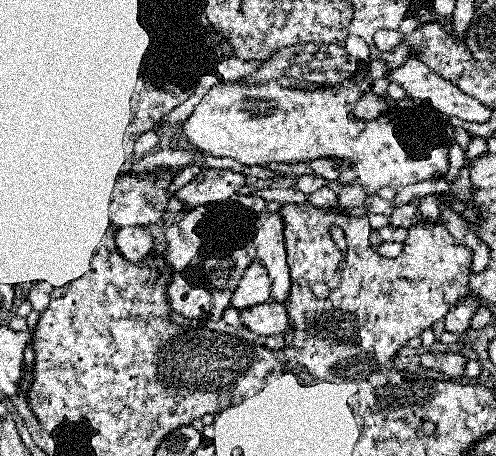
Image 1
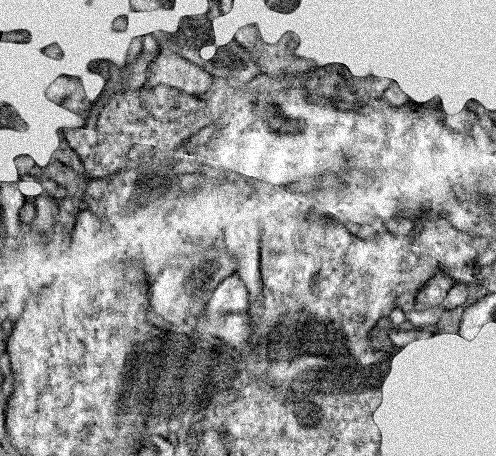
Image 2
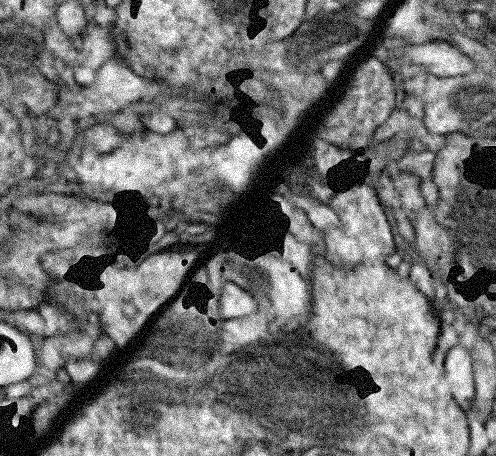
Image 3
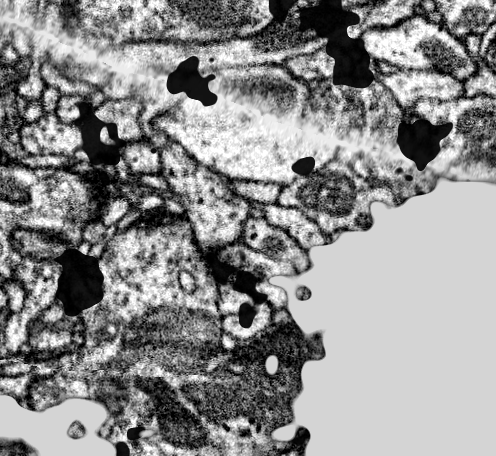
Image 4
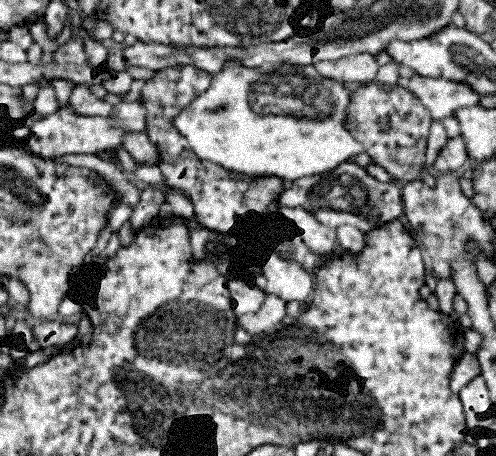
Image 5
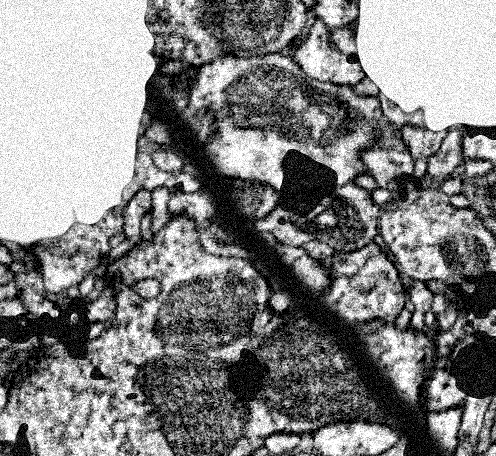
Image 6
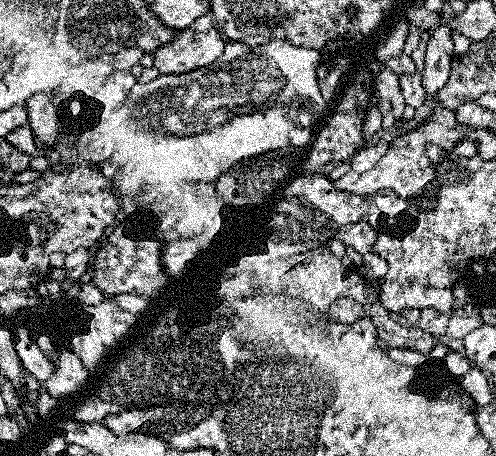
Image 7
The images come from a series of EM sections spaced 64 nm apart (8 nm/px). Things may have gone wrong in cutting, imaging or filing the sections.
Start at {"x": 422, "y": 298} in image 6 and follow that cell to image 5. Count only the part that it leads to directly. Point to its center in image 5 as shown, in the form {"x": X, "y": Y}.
{"x": 445, "y": 291}

